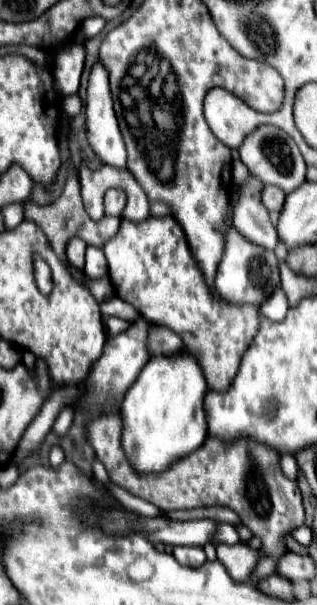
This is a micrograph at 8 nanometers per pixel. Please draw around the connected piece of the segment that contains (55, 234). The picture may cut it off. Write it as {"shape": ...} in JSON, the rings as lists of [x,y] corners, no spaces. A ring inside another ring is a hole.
{"shape":[[[69,172],[69,174],[67,174],[67,178],[65,178],[65,188],[63,188],[61,196],[59,196],[55,202],[51,202],[51,204],[47,204],[47,206],[37,206],[37,204],[27,202],[27,204],[25,204],[25,220],[35,222],[35,224],[41,226],[41,230],[47,234],[53,250],[59,254],[62,264],[65,264],[65,268],[71,276],[73,276],[74,280],[83,287],[85,287],[83,270],[73,267],[67,260],[67,255],[65,254],[67,240],[73,238],[73,236],[79,236],[79,238],[83,238],[87,244],[101,248],[101,244],[105,244],[105,240],[109,240],[109,236],[115,236],[115,234],[117,234],[117,228],[119,228],[119,224],[121,224],[119,218],[109,218],[109,216],[105,216],[105,218],[101,218],[101,222],[95,222],[95,220],[91,220],[91,218],[87,216],[87,212],[83,210],[83,204],[81,204],[79,184],[77,184],[75,172]]]}

